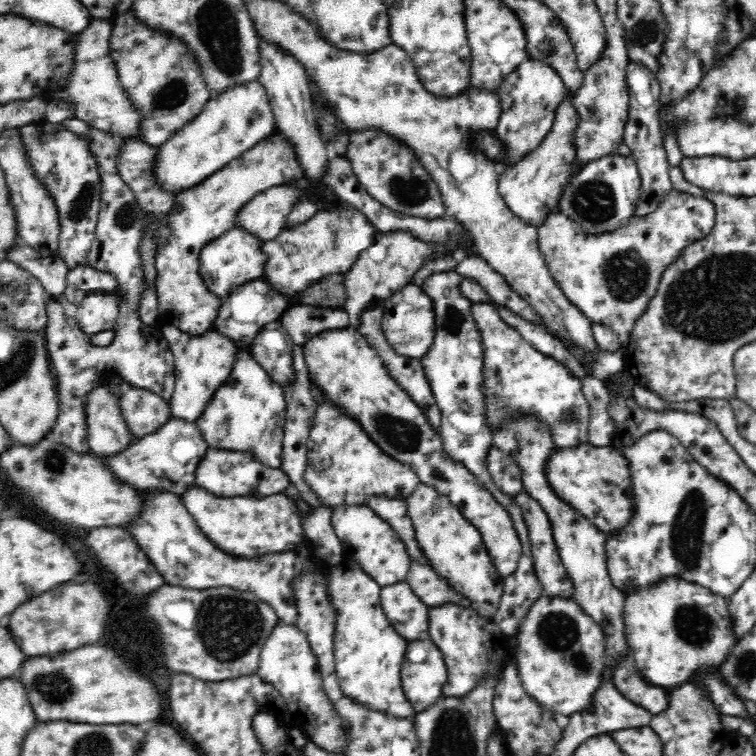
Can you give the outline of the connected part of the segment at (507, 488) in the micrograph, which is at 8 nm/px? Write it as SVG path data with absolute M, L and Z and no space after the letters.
M493 447L488 458L488 467L492 479L506 494L526 493L522 482L522 471L511 454Z

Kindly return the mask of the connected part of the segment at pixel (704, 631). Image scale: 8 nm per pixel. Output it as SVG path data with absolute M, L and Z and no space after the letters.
M666 578L652 589L641 589L625 600L625 642L634 653L634 664L642 678L650 685L666 689L696 679L704 669L716 668L726 662L736 642L736 631L731 622L728 600L716 596L706 587L680 580Z

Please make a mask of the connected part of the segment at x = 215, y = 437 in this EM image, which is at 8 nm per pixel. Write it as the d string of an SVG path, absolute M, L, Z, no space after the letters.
M243 349L228 382L221 386L196 423L209 448L250 451L260 462L280 469L284 459L282 442L286 422L284 388L264 370L253 354Z

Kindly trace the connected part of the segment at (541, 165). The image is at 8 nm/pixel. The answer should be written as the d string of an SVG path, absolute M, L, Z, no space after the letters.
M572 95L566 102L562 102L550 132L536 149L513 165L498 170L497 189L504 204L520 223L527 226L542 226L546 217L558 206L563 190L572 176L571 163L575 150L571 145L571 132L578 122L578 117L571 107L571 98Z

